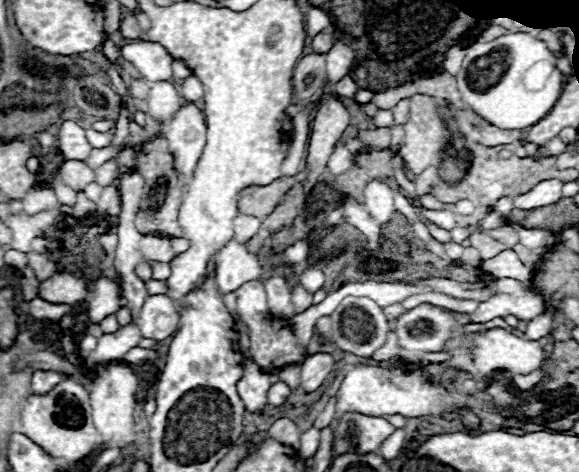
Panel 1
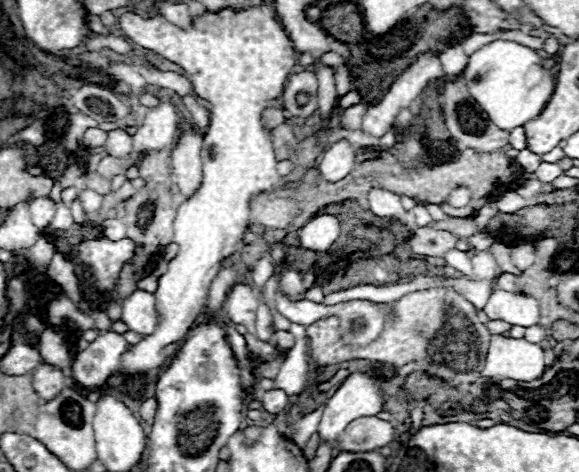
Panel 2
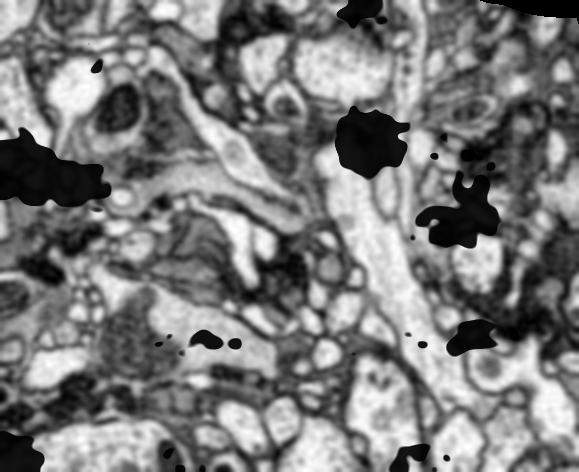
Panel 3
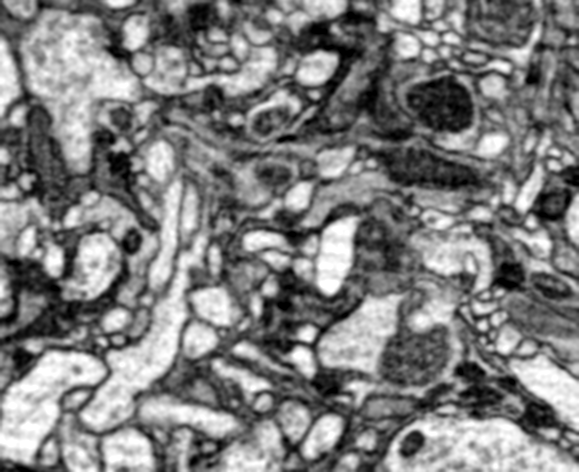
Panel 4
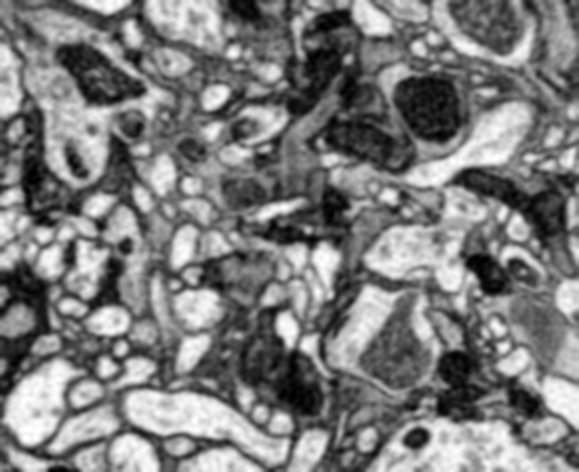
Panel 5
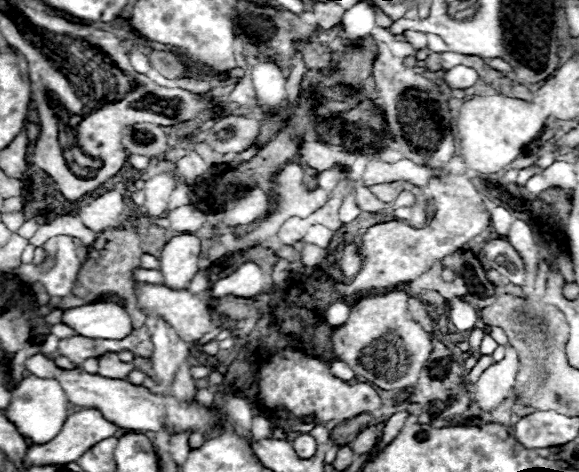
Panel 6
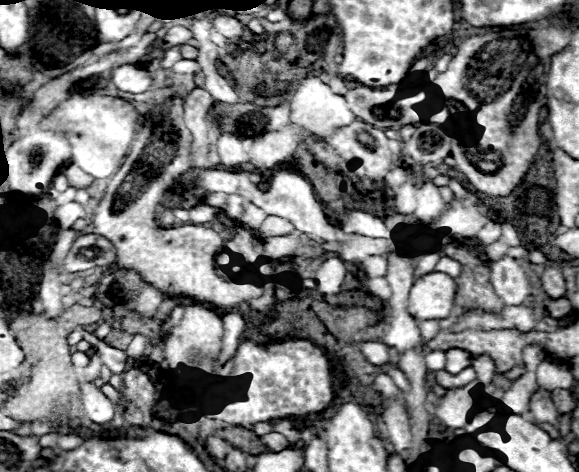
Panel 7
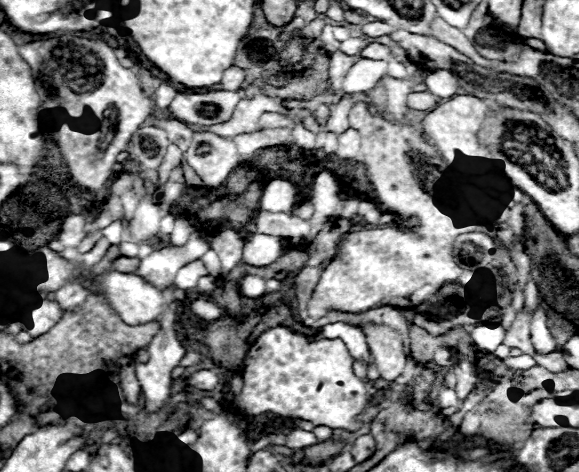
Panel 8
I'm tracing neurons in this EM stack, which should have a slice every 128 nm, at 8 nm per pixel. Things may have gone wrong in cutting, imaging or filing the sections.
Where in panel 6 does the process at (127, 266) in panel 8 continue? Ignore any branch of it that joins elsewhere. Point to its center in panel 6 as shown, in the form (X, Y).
(141, 275)

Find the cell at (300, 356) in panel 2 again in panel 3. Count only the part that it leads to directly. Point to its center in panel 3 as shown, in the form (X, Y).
(318, 388)

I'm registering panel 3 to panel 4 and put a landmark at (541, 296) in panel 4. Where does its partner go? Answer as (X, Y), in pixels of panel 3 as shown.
(37, 296)

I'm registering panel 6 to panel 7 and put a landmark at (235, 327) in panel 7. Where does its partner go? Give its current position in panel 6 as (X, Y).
(343, 327)

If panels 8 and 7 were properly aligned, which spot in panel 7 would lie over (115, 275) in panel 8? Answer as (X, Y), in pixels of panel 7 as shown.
(463, 275)

